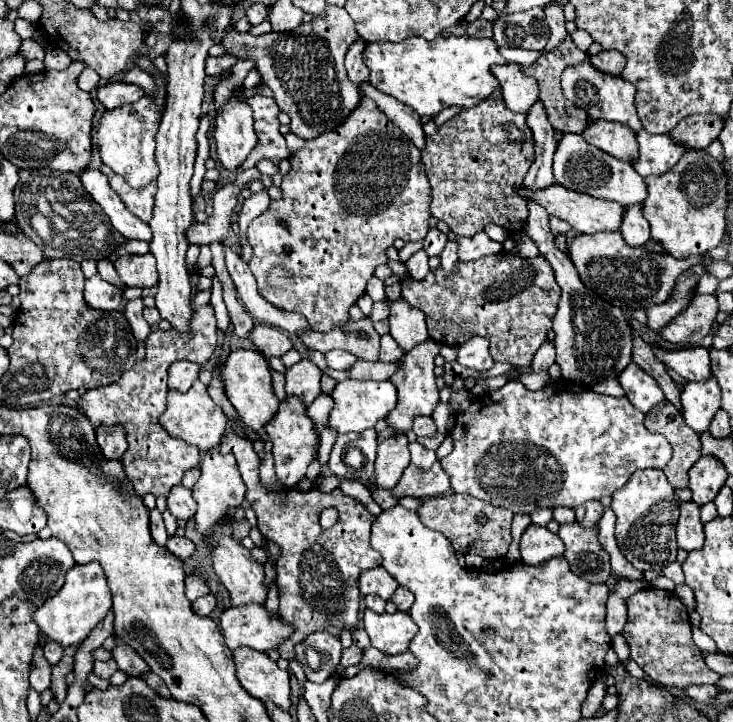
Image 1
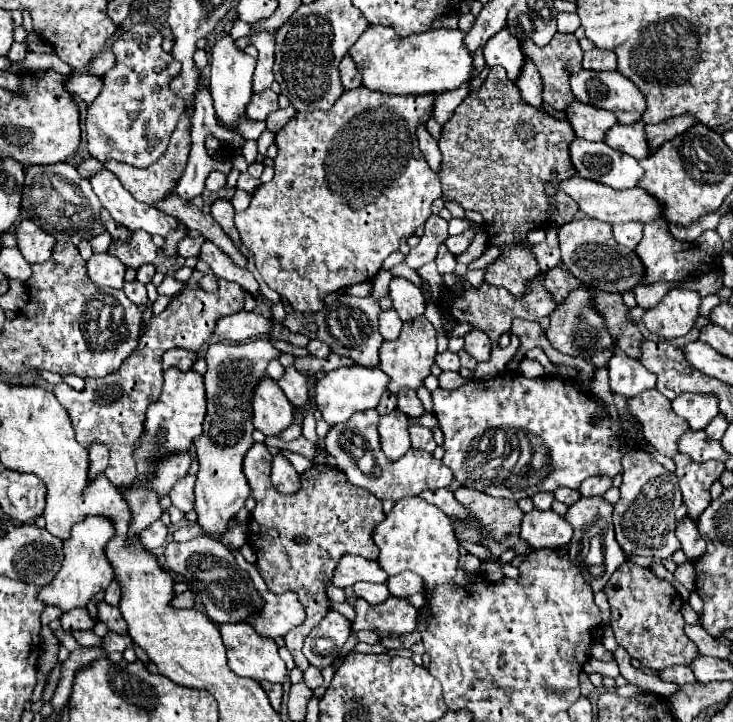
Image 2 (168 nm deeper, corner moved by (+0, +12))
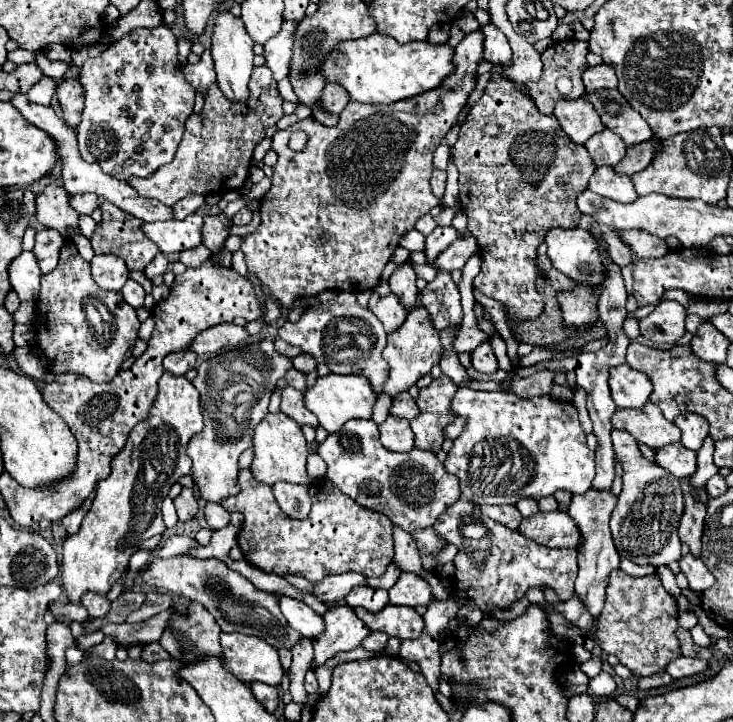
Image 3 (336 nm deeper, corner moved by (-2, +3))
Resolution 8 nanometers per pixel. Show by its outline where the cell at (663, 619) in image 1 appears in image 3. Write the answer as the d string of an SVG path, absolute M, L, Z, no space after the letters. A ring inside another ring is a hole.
M621 569L609 575L605 607L597 619L595 637L605 653L619 659L633 675L647 677L665 669L669 661L679 657L677 629L677 601L663 589L659 575L631 577Z

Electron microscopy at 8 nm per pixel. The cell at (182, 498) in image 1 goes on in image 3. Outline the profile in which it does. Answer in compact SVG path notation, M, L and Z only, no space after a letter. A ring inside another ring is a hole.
M183 489L179 497L173 499L175 503L175 509L177 509L177 517L179 521L189 521L197 515L199 507L197 507L197 497L195 497L195 491L193 489Z

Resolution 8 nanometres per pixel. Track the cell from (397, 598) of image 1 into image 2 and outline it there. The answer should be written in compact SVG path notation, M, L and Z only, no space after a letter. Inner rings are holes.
M401 572L397 576L391 576L387 580L387 586L391 596L397 596L397 598L407 598L411 594L423 592L423 580L413 572Z

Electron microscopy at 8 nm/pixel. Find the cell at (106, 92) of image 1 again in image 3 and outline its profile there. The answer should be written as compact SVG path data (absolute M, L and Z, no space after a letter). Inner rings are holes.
M65 79L57 87L57 97L63 109L63 121L71 127L77 127L81 111L83 111L83 89L79 87L79 81Z

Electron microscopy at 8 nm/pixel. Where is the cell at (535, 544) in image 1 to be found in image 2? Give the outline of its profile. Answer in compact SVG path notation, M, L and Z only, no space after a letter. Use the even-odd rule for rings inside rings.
M531 510L523 516L521 522L521 538L529 544L531 550L539 548L555 548L567 546L571 540L573 528L565 522L565 518L557 516L553 510Z

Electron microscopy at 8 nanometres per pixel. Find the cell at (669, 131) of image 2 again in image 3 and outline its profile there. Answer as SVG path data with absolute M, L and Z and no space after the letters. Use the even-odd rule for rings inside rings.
M655 139L645 141L645 143L639 143L639 145L631 145L627 149L627 157L623 157L623 161L619 161L619 165L615 165L615 173L629 175L631 177L633 173L643 171L651 163L653 155L657 153L655 149L659 149Z

